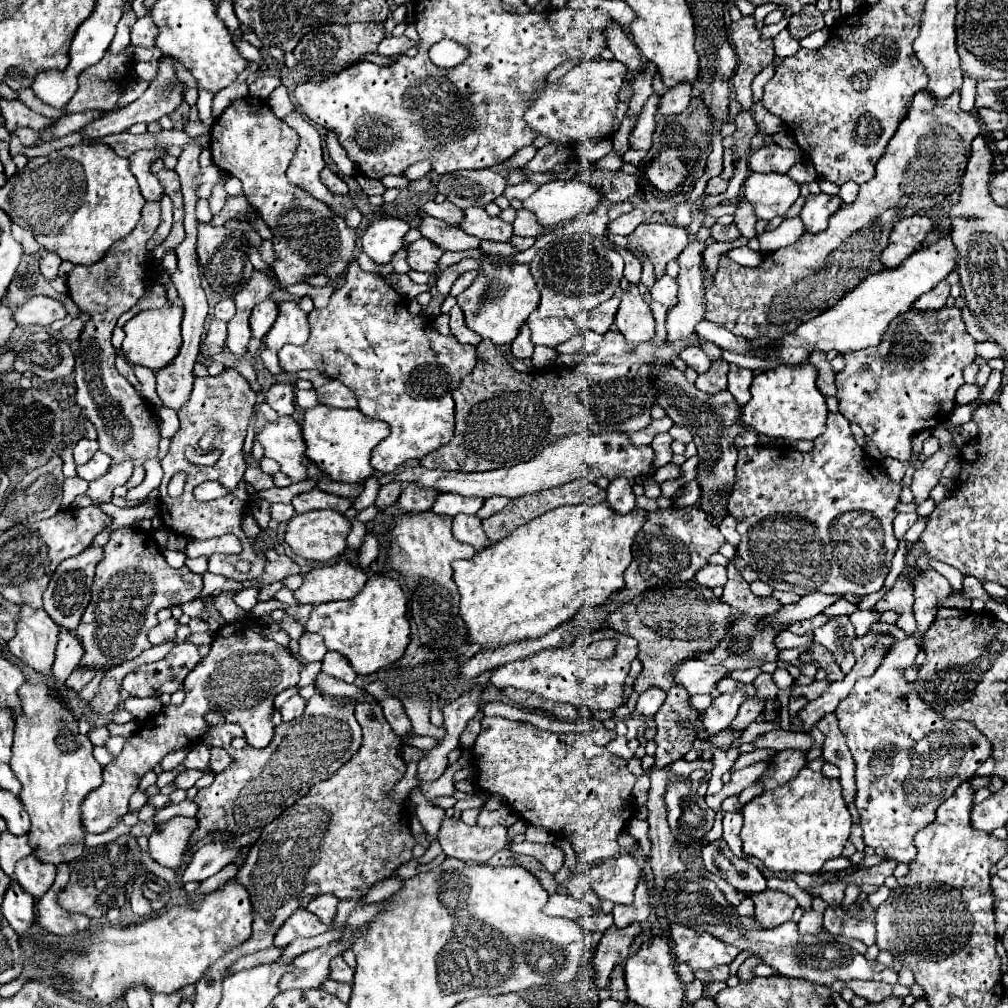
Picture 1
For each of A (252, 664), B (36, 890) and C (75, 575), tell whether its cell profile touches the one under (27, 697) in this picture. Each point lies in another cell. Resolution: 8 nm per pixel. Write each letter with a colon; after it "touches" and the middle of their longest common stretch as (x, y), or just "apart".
A: touches (86, 797)
B: touches (43, 861)
C: apart

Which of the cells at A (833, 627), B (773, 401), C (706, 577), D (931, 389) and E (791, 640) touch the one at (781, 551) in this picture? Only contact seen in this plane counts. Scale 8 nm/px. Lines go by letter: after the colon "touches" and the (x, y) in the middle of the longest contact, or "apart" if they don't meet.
A: apart
B: touches (825, 427)
C: apart
D: touches (844, 416)
E: apart

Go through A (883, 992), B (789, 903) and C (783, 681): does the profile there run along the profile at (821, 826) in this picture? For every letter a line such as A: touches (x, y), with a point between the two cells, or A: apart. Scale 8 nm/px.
A: apart
B: apart
C: apart

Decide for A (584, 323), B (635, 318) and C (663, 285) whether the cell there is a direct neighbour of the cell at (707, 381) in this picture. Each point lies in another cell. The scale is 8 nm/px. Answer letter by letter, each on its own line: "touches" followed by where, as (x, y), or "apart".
A: apart
B: apart
C: apart

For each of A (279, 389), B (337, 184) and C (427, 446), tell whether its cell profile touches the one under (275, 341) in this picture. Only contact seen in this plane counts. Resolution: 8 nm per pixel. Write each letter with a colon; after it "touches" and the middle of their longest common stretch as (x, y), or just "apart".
A: apart
B: apart
C: touches (303, 343)

